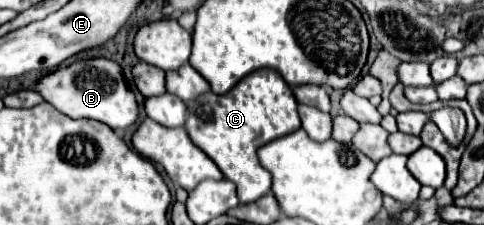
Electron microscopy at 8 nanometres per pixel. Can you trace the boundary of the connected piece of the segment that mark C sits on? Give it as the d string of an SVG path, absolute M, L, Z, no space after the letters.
M256 69L254 73L238 81L238 85L230 89L230 93L216 95L208 91L198 99L188 101L186 107L188 117L184 127L192 143L202 149L212 161L216 161L224 177L236 185L240 203L252 203L264 197L270 191L272 177L260 165L256 149L272 139L300 129L300 117L296 111L298 103L290 85L280 77L280 73L274 69Z

